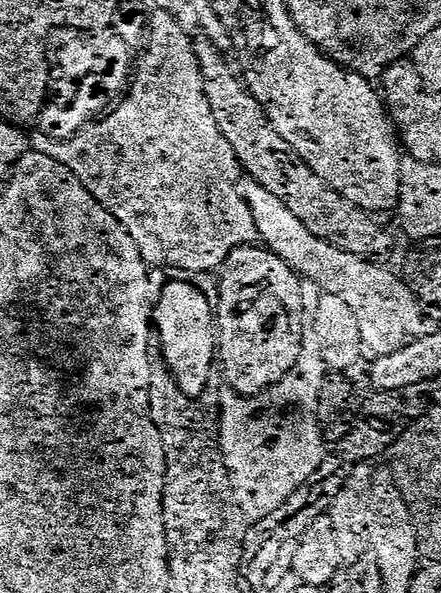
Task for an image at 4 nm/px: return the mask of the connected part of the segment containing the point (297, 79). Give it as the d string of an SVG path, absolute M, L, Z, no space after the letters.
M293 19L290 23L281 23L281 43L277 43L275 53L271 51L269 55L269 73L263 73L267 77L243 77L243 81L251 81L249 92L259 101L259 105L263 105L271 125L279 129L279 137L283 137L283 141L287 141L287 145L291 145L291 149L307 161L307 165L327 186L359 209L370 213L392 212L398 206L400 197L400 163L403 155L384 98L365 76L340 67L334 59L329 59L318 47L311 45L300 29L293 31L294 27Z

